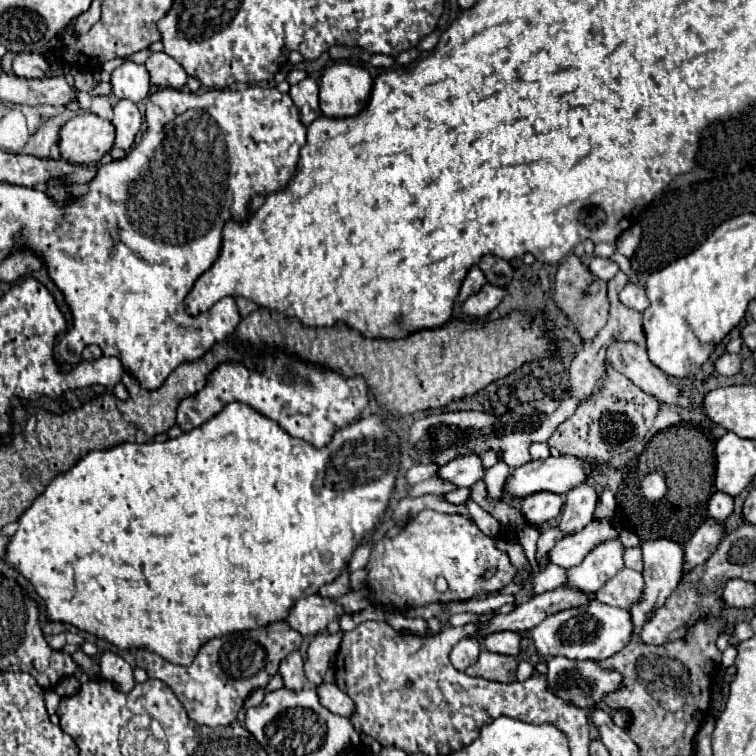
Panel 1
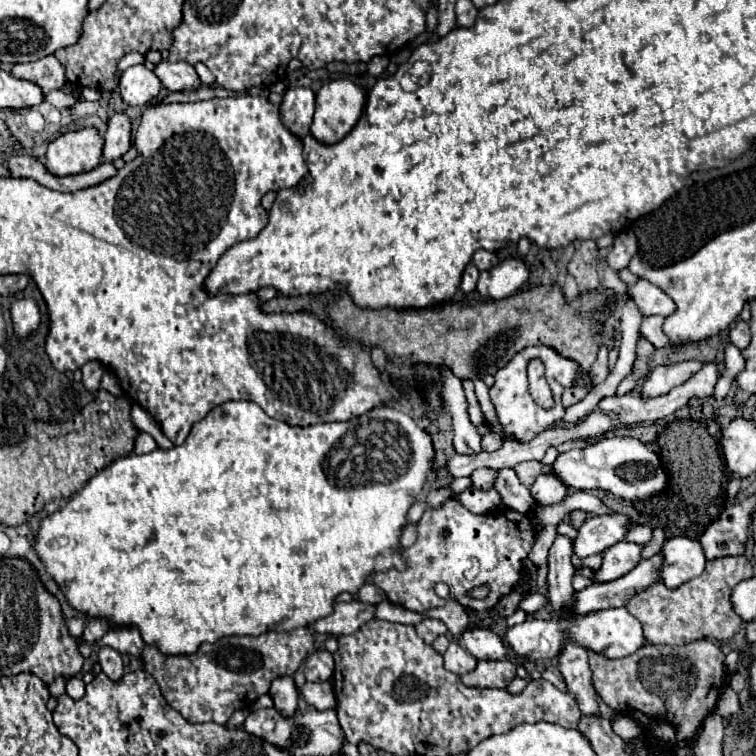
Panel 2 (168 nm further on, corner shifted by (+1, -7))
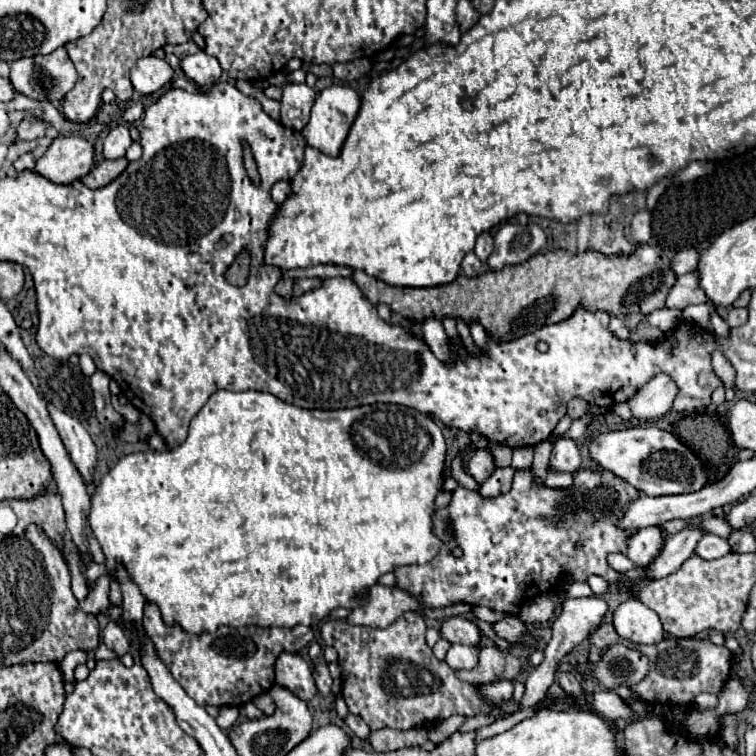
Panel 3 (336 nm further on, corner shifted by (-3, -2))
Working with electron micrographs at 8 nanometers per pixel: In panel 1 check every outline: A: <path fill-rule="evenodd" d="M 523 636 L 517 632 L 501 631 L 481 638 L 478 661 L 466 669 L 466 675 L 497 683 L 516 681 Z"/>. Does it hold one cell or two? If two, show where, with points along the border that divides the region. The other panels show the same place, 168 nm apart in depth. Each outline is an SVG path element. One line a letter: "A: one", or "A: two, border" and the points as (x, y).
A: two, border (481, 648), (485, 647), (493, 652), (507, 654), (518, 659)

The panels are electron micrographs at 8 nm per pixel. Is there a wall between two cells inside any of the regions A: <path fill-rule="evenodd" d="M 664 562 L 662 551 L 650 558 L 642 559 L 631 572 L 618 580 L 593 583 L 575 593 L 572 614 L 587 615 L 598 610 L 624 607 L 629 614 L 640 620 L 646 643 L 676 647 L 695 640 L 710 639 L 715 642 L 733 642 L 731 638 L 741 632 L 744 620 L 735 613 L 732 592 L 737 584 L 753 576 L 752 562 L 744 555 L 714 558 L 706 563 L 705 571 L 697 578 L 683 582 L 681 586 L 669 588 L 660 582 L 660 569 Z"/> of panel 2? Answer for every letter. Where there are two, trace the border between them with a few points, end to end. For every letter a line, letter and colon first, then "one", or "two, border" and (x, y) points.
A: two, border (659, 581), (653, 582), (636, 592), (624, 606)

